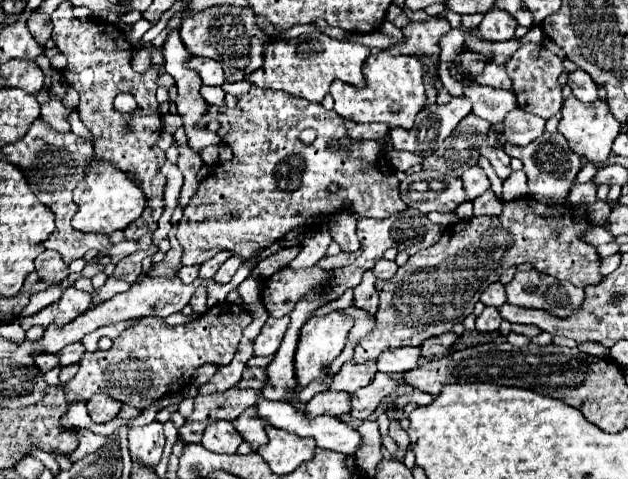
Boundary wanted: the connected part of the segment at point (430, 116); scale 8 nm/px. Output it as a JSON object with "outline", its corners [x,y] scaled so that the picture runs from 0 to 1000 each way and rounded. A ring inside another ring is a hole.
{"outline":[[[721,205],[715,217],[689,217],[667,234],[664,259],[654,271],[626,267],[623,296],[629,313],[648,313],[664,326],[689,322],[728,259],[750,234],[747,205]]]}

